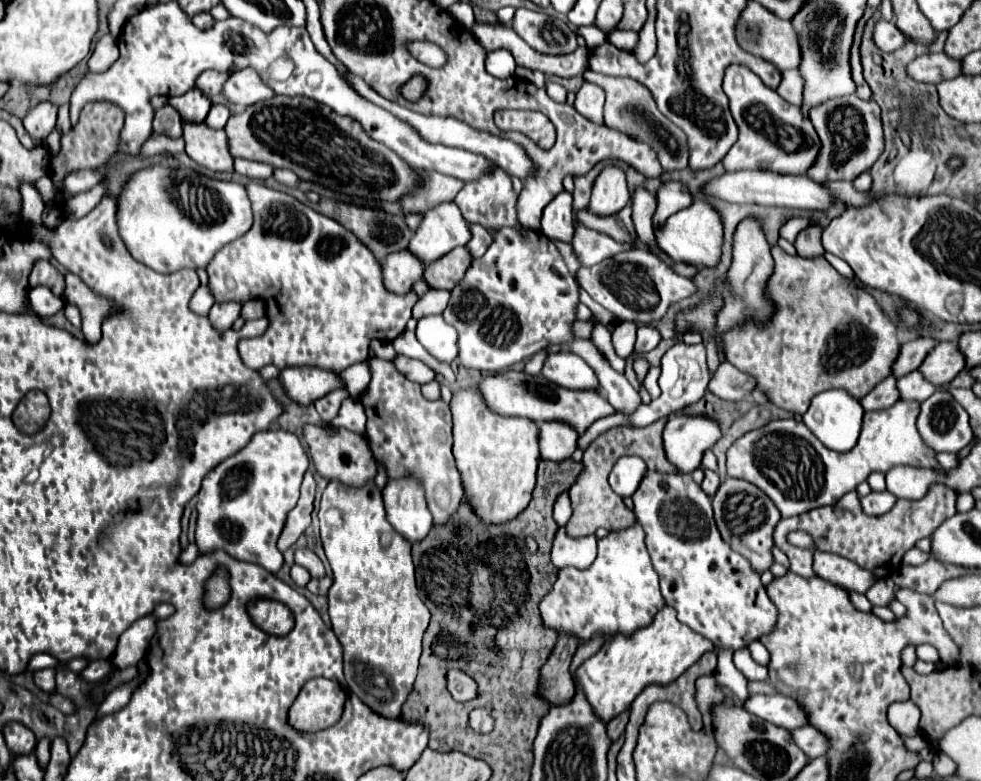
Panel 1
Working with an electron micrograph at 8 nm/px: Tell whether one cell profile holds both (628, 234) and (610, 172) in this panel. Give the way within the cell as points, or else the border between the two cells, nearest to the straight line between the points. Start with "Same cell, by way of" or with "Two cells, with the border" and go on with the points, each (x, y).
Two cells, with the border (587, 208), (591, 213), (599, 217), (608, 217), (609, 215), (616, 215), (621, 209), (624, 209), (631, 203)

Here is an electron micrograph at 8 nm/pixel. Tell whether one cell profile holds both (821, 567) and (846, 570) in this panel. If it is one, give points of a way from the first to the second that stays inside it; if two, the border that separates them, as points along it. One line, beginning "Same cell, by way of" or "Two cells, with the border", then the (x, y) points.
Same cell, by way of (842, 578)

